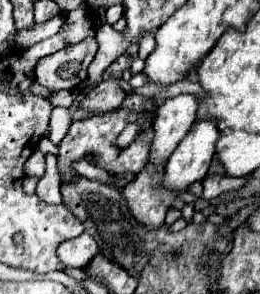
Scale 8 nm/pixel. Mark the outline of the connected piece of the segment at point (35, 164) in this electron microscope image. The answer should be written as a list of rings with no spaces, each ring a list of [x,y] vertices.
[[[35,150],[35,152],[27,158],[27,164],[23,166],[23,172],[25,172],[27,176],[31,176],[31,172],[45,172],[45,156],[43,156],[43,152]]]

